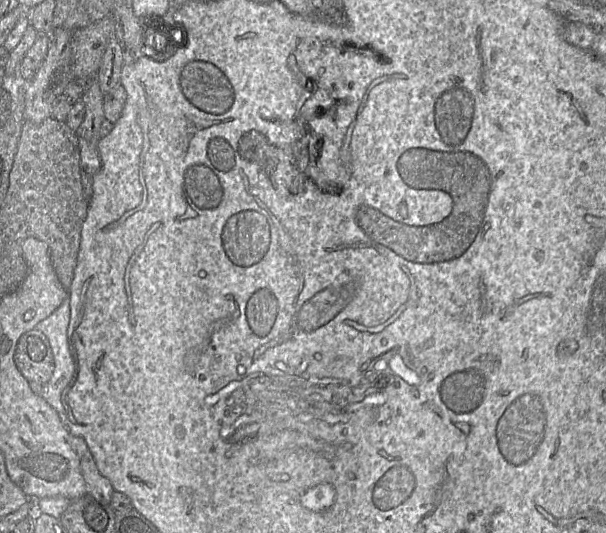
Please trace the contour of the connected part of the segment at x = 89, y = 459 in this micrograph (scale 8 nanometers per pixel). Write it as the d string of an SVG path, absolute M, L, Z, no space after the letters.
M69 434L69 444L80 460L80 469L87 485L87 494L98 502L109 505L114 488L98 470L94 457L85 440Z

